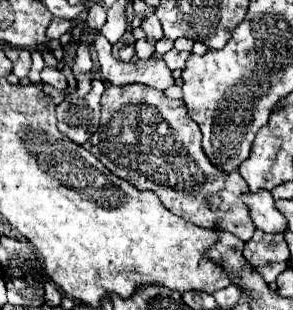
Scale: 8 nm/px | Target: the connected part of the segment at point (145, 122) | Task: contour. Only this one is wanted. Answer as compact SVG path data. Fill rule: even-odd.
M107 85L101 97L101 125L99 131L83 143L113 175L133 183L141 191L153 191L161 203L175 215L191 221L197 227L219 225L237 235L241 241L249 241L255 233L249 207L241 195L247 193L247 183L235 171L225 175L209 163L201 149L201 131L189 117L183 99L167 99L163 91L147 85ZM211 195L221 197L219 209L211 209L207 199Z

